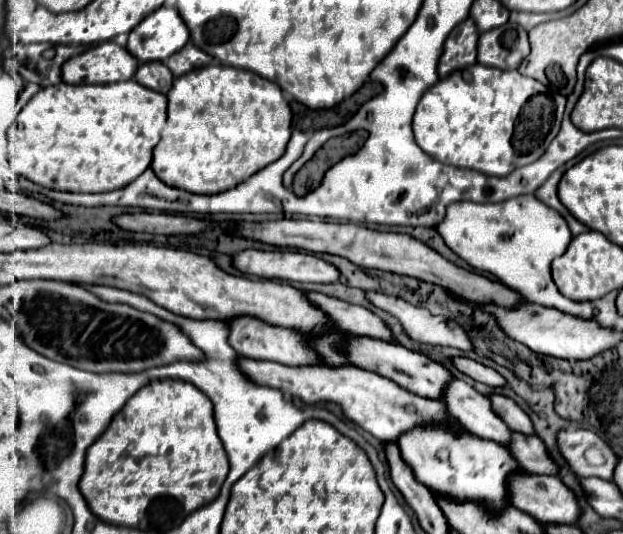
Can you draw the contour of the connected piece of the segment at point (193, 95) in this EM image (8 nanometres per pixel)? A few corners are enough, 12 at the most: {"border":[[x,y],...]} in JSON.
{"border":[[226,65],[174,79],[152,169],[222,193],[280,159],[276,83]]}

